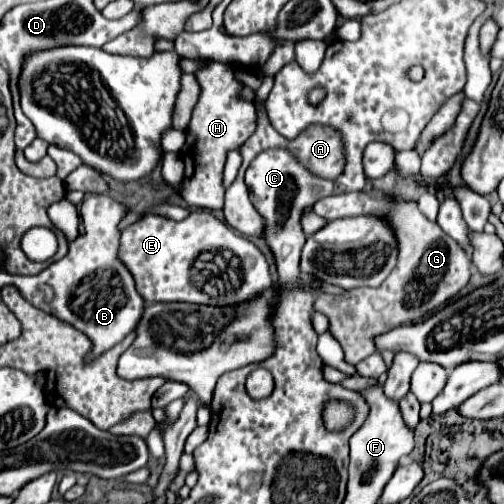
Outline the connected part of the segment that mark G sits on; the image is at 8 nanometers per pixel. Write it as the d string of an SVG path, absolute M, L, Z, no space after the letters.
M378 190L370 192L346 192L336 196L326 196L316 202L316 214L326 220L362 216L362 214L384 214L392 218L396 226L396 238L400 242L400 258L396 270L384 280L380 288L352 288L344 294L316 294L316 310L330 318L330 332L342 344L346 362L356 366L368 356L368 340L376 334L384 334L396 326L418 322L428 318L430 310L444 308L454 300L470 280L470 258L468 254L448 238L438 224L428 222L420 214L414 202L388 204L384 194Z

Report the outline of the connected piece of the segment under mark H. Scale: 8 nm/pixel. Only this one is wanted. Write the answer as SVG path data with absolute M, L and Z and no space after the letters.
M208 60L208 66L204 70L198 70L196 78L202 86L202 92L200 92L200 102L192 112L192 122L188 126L188 140L184 144L184 150L180 152L180 158L186 164L182 198L192 208L222 210L224 192L226 192L222 184L226 154L234 148L240 148L254 134L256 108L254 104L248 104L238 98L242 84L236 82L232 66Z

